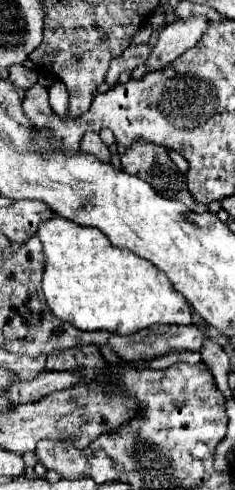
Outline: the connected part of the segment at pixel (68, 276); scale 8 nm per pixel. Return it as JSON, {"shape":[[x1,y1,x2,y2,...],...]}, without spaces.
{"shape":[[54,216,42,222,42,226,38,228,38,238,44,244,46,256,42,290,48,300,48,306,56,318,70,322,78,330,110,330,116,334,134,334,152,324,188,326,192,322,190,304,186,302,186,298,182,298,182,294,174,290,170,280,164,274,158,274,158,268,152,266,152,262,138,258,130,250,112,246,112,242,106,238,106,234,102,234,102,230,92,226,78,226,66,218]]}

